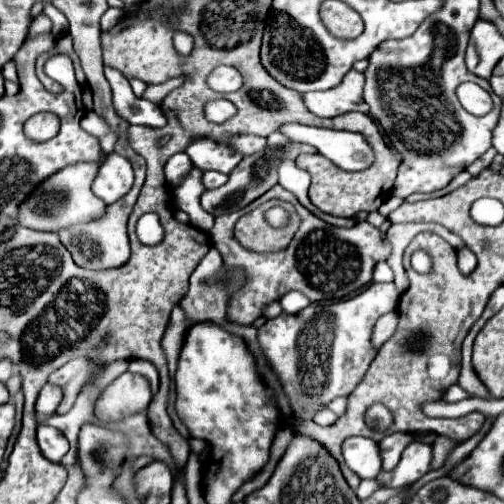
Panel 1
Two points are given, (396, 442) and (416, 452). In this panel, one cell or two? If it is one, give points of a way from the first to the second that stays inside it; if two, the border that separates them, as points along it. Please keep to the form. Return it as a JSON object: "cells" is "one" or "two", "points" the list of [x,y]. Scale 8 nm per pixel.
{"cells":"two","points":[[382,470],[390,471],[392,468],[395,468],[399,464],[405,447],[414,440]]}

